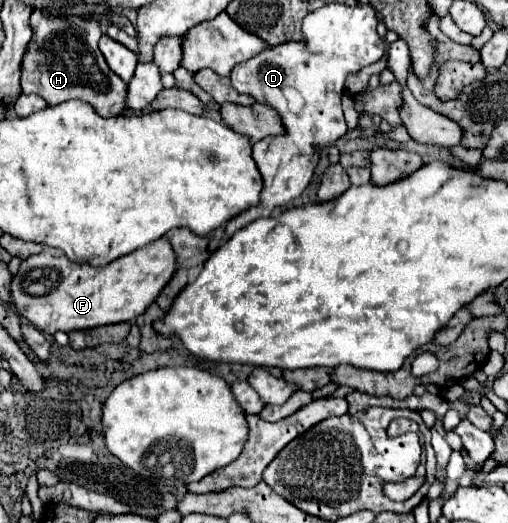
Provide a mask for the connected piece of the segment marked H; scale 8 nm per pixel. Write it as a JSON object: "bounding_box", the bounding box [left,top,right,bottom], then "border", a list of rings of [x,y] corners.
{"bounding_box":[22,17,128,117],"border":[[[34,17],[32,19],[34,37],[28,55],[22,63],[22,91],[36,93],[48,101],[48,105],[58,105],[70,99],[80,99],[90,103],[102,117],[118,117],[128,111],[126,91],[128,85],[108,69],[104,55],[98,49],[98,39],[102,35],[100,23],[96,19],[60,19],[60,17]]]}

